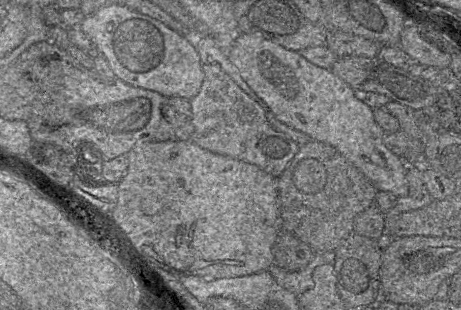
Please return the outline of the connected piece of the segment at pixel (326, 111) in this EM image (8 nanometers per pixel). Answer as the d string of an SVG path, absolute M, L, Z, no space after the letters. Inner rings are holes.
M235 34L236 40L227 52L230 62L238 69L243 80L261 98L275 117L291 128L299 130L312 140L333 146L375 186L378 191L388 191L397 198L408 195L407 165L383 143L384 131L373 117L373 109L356 98L354 90L331 70L309 62L296 51L288 50L259 34Z

